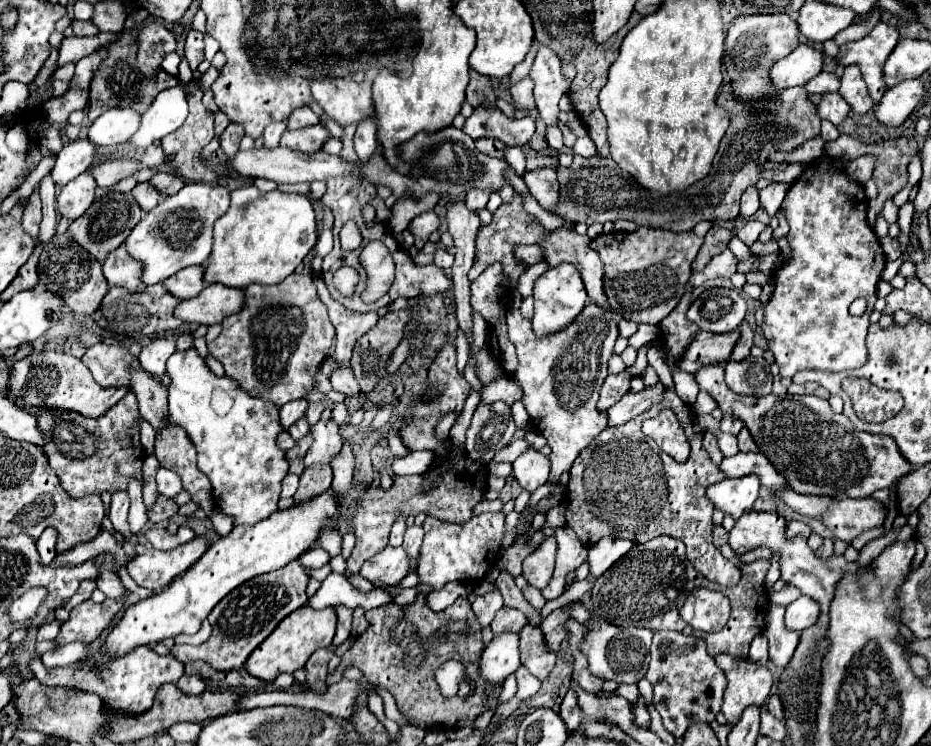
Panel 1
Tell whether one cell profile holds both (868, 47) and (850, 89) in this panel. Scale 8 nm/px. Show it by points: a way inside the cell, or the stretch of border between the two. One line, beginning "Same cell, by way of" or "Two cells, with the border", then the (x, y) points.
Two cells, with the border (845, 67), (853, 64), (860, 66), (861, 74), (867, 83), (867, 88), (874, 105)

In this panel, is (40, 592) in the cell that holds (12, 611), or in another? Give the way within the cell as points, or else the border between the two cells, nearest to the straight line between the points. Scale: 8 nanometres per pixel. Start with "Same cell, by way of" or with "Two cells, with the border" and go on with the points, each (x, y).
Same cell, by way of (25, 607)

